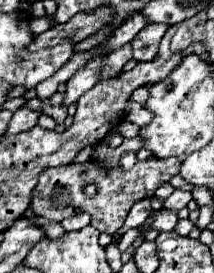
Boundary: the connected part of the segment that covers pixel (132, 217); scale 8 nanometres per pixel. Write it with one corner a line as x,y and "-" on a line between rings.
147,197
145,201
137,201
133,207
131,207
131,211
129,211
129,217
127,217
127,221
125,221
125,225
121,227
121,231
113,237
113,239
117,239
119,235
123,235
129,227
133,227
133,225
139,225
151,211
155,209
155,205
153,205
153,199
151,197

